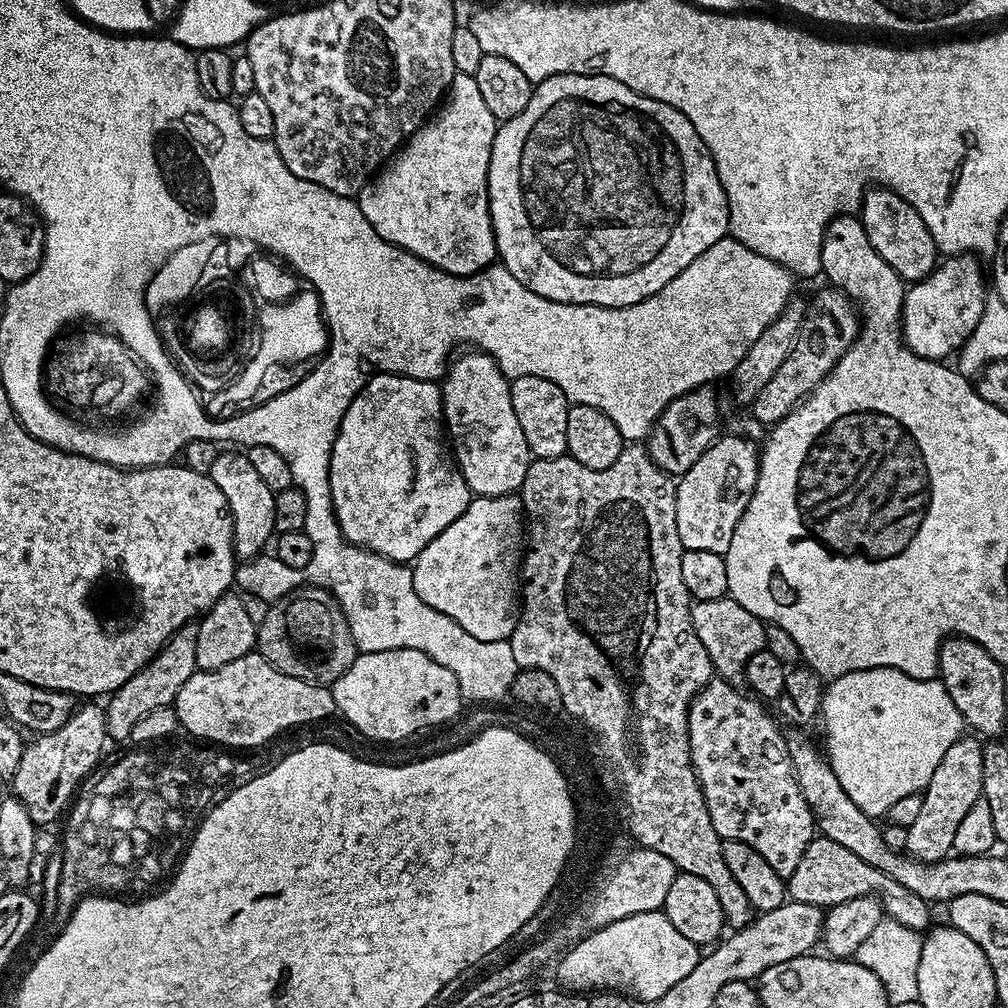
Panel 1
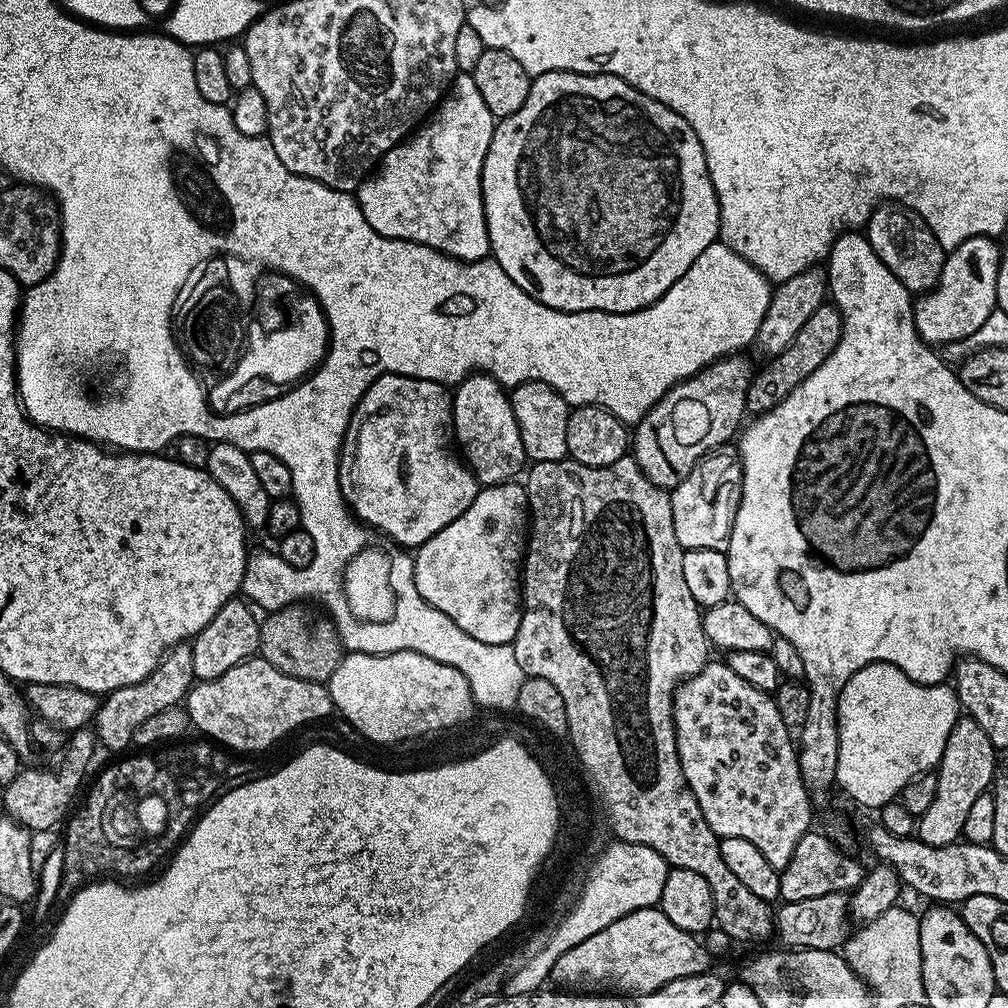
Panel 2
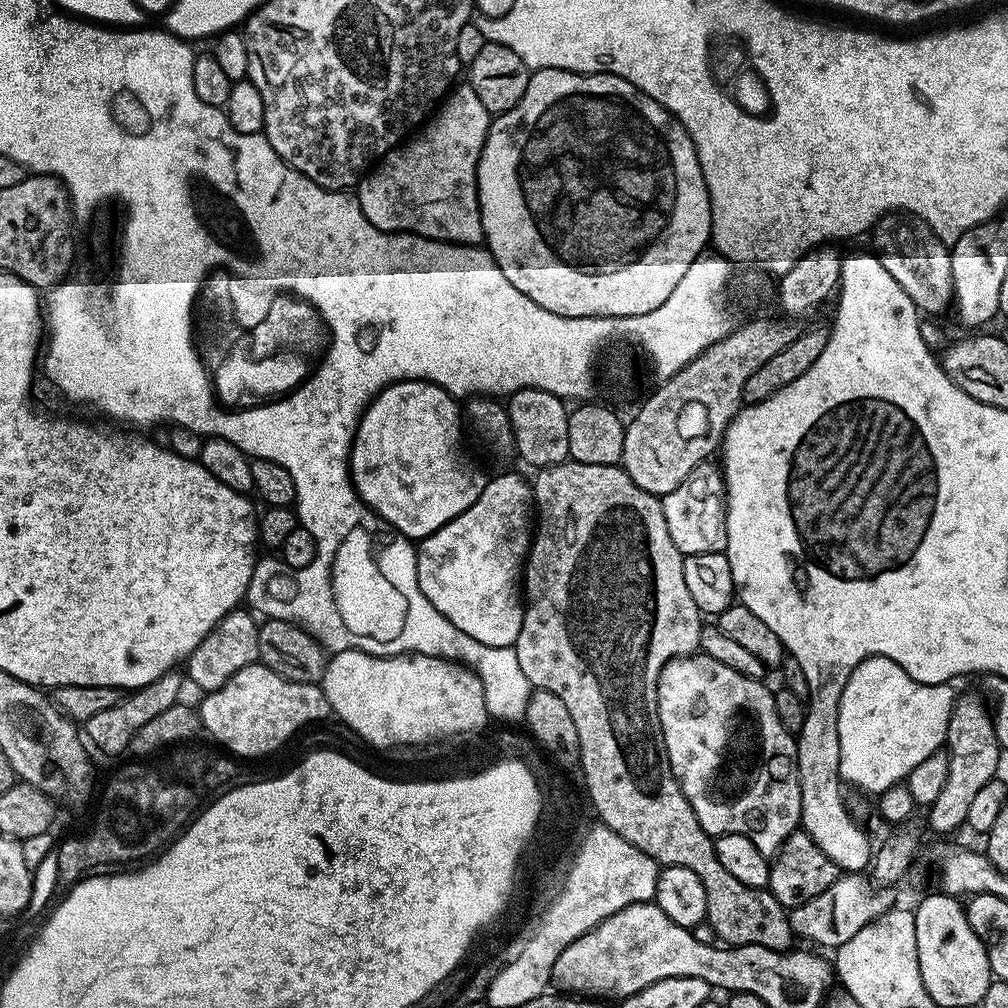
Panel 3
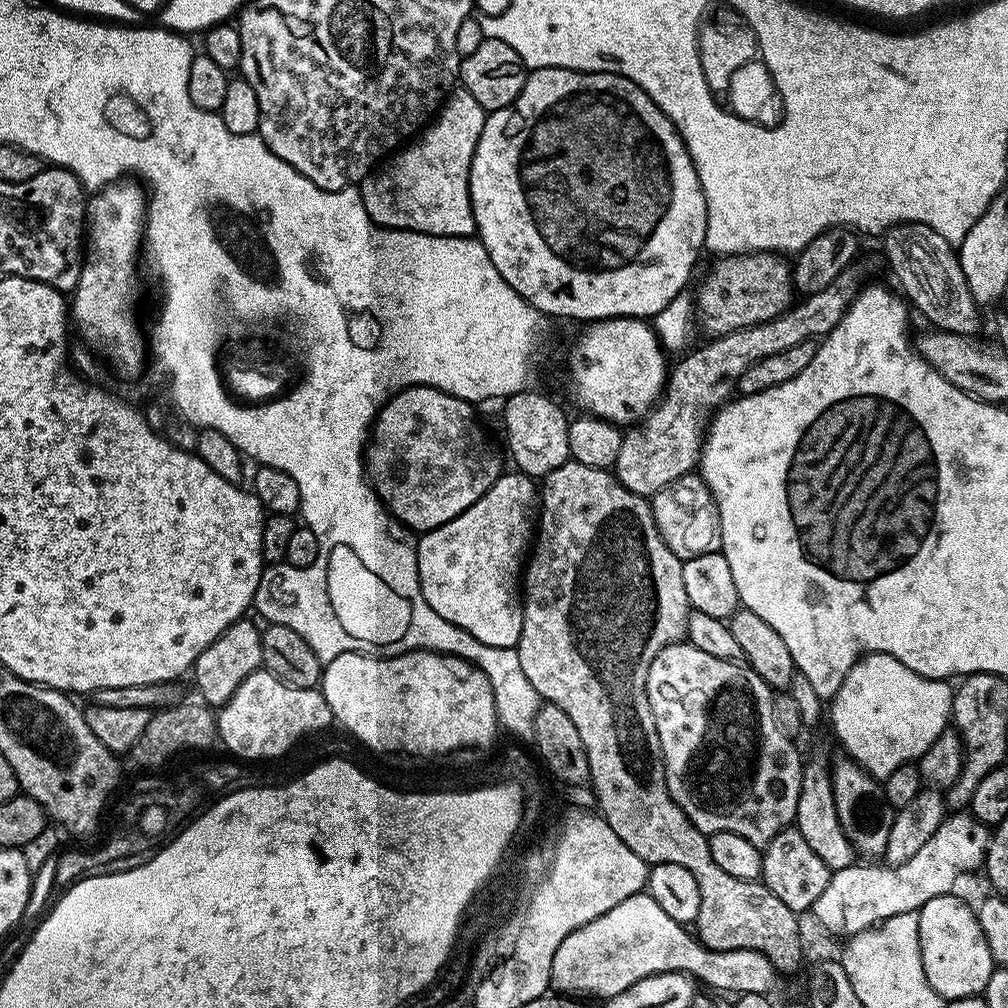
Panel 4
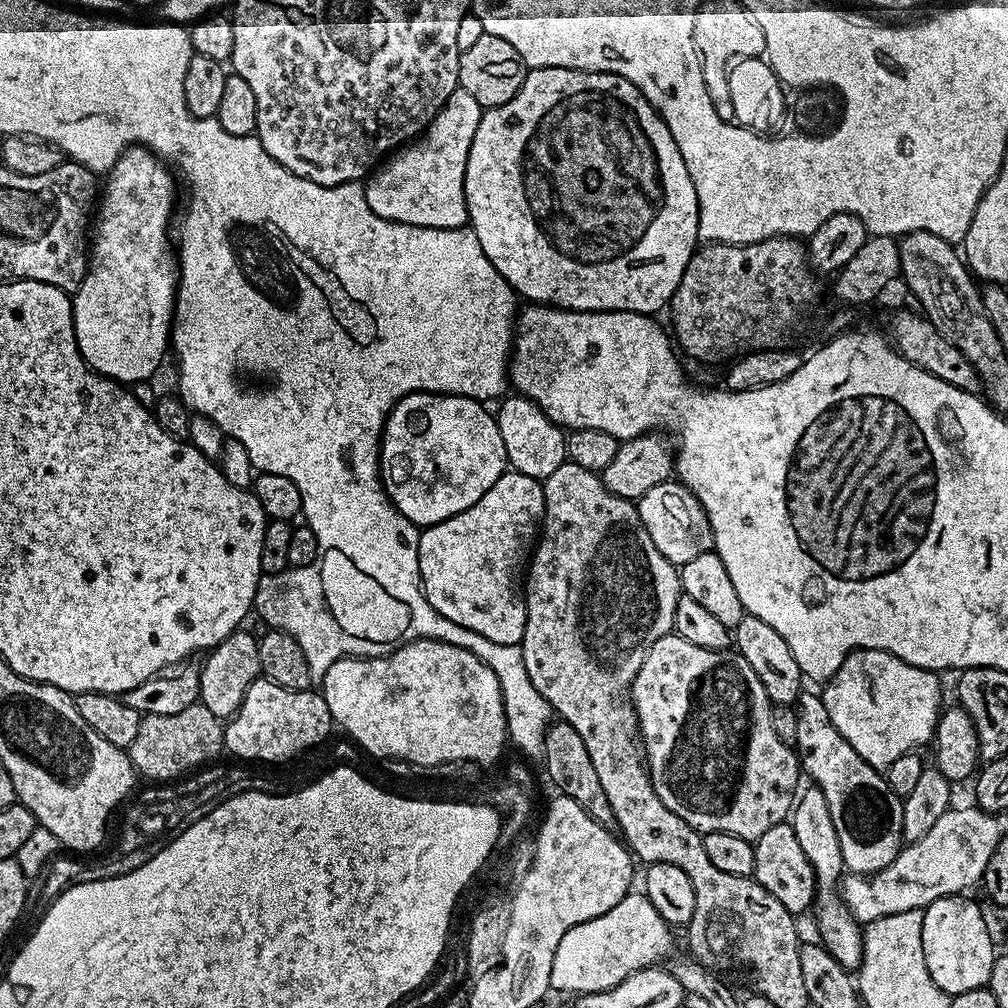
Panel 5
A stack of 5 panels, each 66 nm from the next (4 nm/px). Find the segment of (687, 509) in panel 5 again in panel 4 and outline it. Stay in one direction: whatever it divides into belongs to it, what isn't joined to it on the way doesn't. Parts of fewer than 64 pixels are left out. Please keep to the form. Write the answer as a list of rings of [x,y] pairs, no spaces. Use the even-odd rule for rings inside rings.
[[[689,474],[670,482],[650,498],[654,522],[670,550],[685,561],[698,554],[717,551],[720,543],[720,519],[712,491],[698,474]]]

